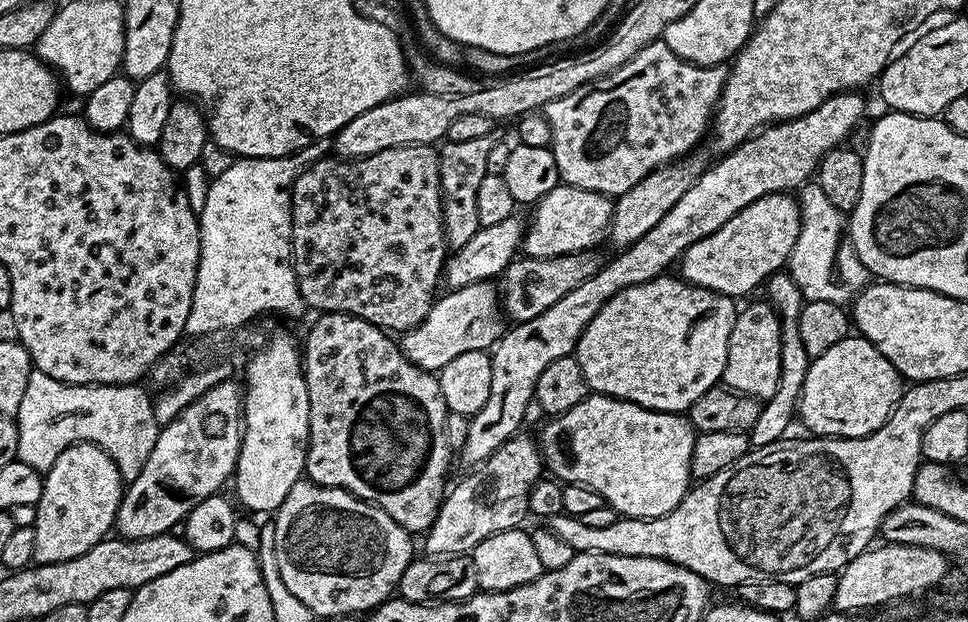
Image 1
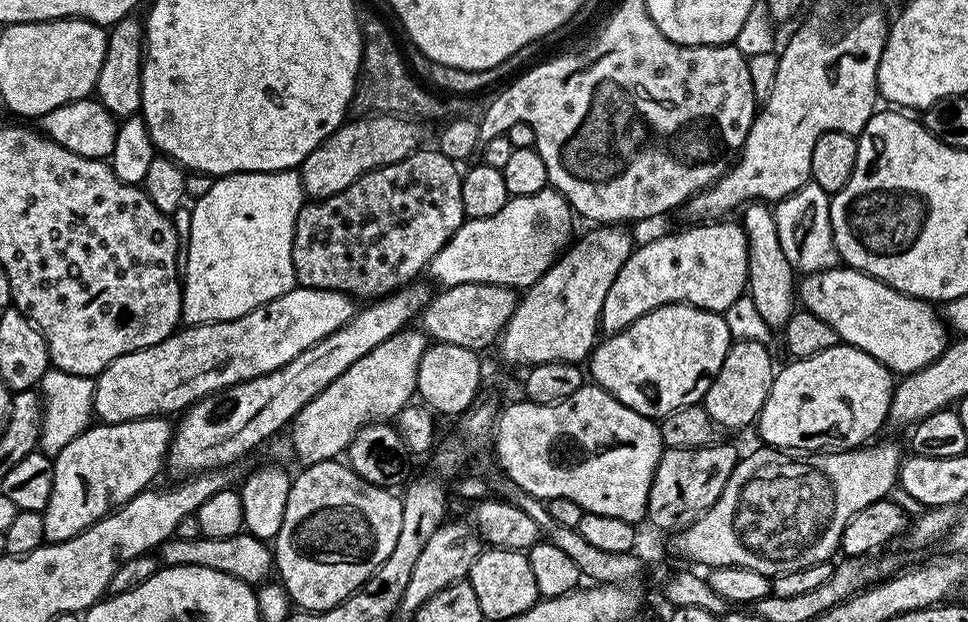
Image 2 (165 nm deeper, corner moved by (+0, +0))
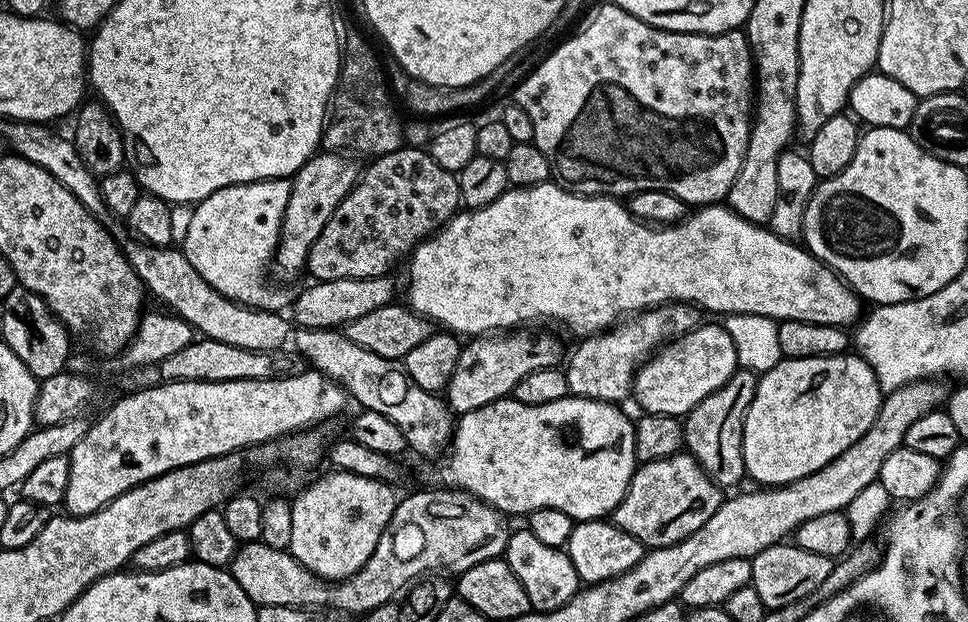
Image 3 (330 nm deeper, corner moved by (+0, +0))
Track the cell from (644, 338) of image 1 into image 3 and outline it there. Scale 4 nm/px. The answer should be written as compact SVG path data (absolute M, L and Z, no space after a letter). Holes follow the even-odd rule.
M704 322L693 332L671 340L637 368L634 400L641 404L644 412L683 418L702 402L702 398L721 388L736 371L734 342L730 342L730 334L726 334L723 323Z

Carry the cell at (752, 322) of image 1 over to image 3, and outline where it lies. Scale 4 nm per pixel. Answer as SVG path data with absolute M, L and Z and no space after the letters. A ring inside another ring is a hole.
M736 371L721 388L714 390L714 394L702 398L702 402L698 402L698 406L694 406L694 410L682 420L684 448L687 455L693 456L699 462L702 470L721 490L732 490L728 488L734 487L740 479L745 479L746 476L744 471L744 419L750 410L750 402L754 402L757 379L755 372Z

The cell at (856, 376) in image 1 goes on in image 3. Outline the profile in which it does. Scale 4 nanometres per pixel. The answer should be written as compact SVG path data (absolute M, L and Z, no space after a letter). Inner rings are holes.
M858 354L819 356L818 358L780 359L770 371L756 381L754 402L744 419L744 471L760 486L789 484L814 470L822 470L826 462L838 458L842 450L854 446L880 409L882 393L874 370Z

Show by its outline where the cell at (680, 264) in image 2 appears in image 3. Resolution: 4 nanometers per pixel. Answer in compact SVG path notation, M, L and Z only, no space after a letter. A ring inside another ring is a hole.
M660 304L637 312L631 318L617 323L607 332L598 332L594 336L583 337L572 352L564 373L568 391L573 396L601 400L607 404L619 405L633 395L636 370L664 345L677 340L687 332L693 332L702 323L701 309L695 304Z

